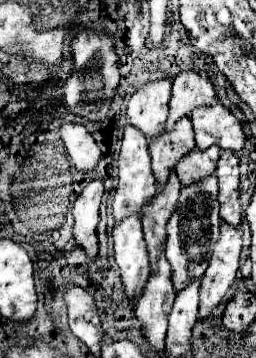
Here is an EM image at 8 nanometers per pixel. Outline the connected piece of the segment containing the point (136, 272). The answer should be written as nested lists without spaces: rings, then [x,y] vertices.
[[[123,218],[123,222],[115,224],[111,236],[125,294],[129,300],[135,300],[149,278],[149,256],[143,242],[139,218]]]

